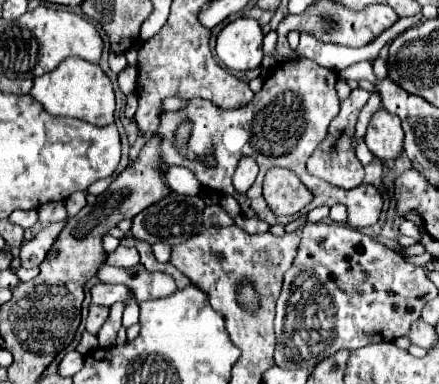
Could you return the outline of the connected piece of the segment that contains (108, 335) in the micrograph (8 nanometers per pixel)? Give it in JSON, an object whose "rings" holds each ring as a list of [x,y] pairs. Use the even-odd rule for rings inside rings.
{"rings":[[[113,304],[111,306],[111,314],[107,318],[107,322],[101,326],[101,330],[97,332],[99,338],[99,348],[111,348],[115,344],[115,336],[121,328],[121,312],[123,312],[123,304]]]}

